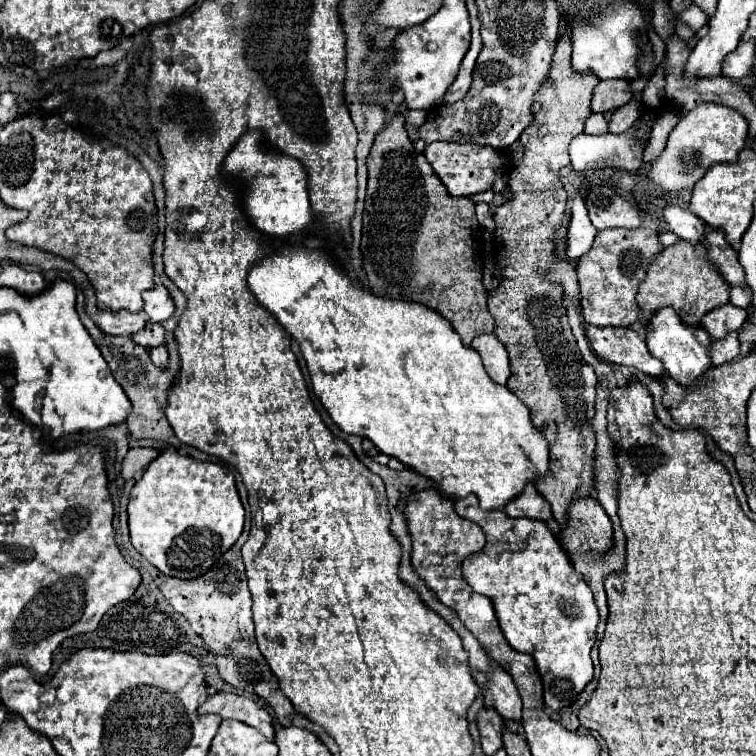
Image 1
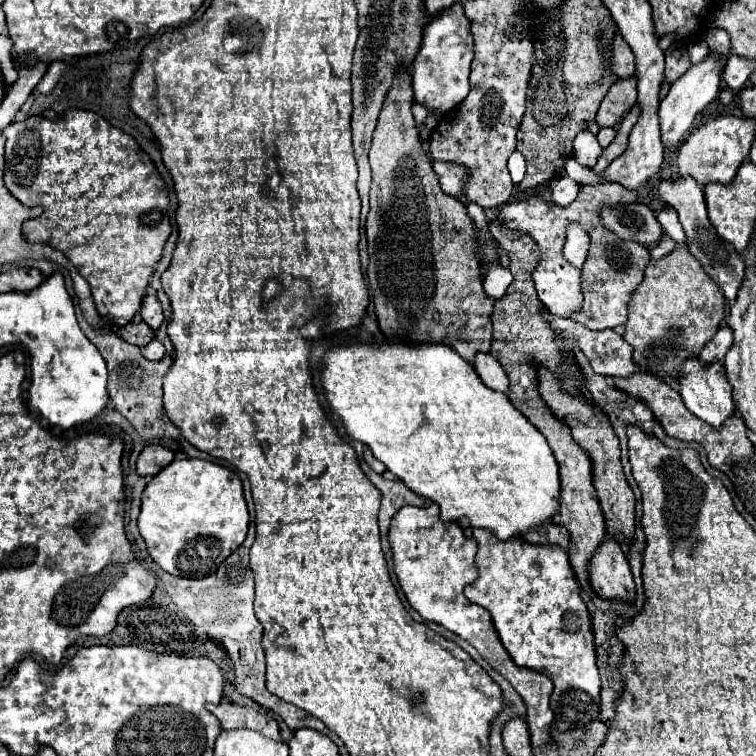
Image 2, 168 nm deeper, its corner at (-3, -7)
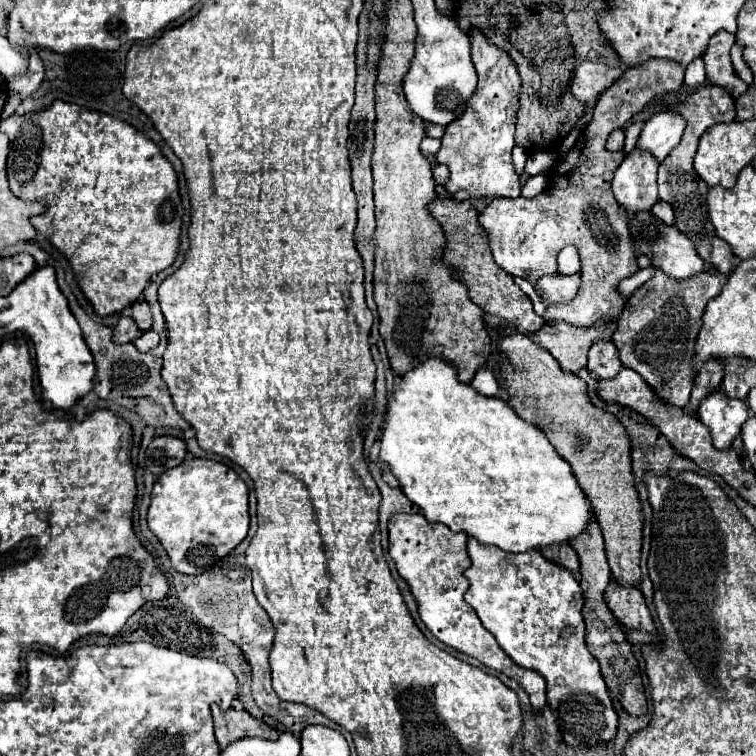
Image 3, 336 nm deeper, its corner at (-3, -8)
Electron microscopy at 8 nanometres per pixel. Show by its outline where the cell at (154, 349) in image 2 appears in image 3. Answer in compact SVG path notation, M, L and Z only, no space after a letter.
M146 330L136 342L134 346L140 350L140 352L148 352L150 348L154 348L158 344L158 334L154 330Z

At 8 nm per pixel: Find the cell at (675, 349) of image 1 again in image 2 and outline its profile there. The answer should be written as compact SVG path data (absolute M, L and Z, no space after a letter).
M688 357L682 363L682 369L678 369L678 385L680 385L680 397L684 405L702 421L710 423L712 427L720 427L728 415L736 411L734 399L732 399L732 387L726 379L724 365L718 361L702 363L698 357Z

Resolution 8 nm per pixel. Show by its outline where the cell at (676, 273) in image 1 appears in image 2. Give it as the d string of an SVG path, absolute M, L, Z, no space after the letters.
M684 245L648 263L644 281L628 303L628 321L622 337L634 347L634 359L642 371L650 371L662 379L676 379L682 359L700 353L704 343L718 331L724 315L726 301L722 291L692 257L688 245Z

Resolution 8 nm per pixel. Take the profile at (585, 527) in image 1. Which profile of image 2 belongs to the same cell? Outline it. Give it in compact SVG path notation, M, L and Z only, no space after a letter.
M606 535L588 563L592 591L606 599L634 599L634 581L620 543Z

